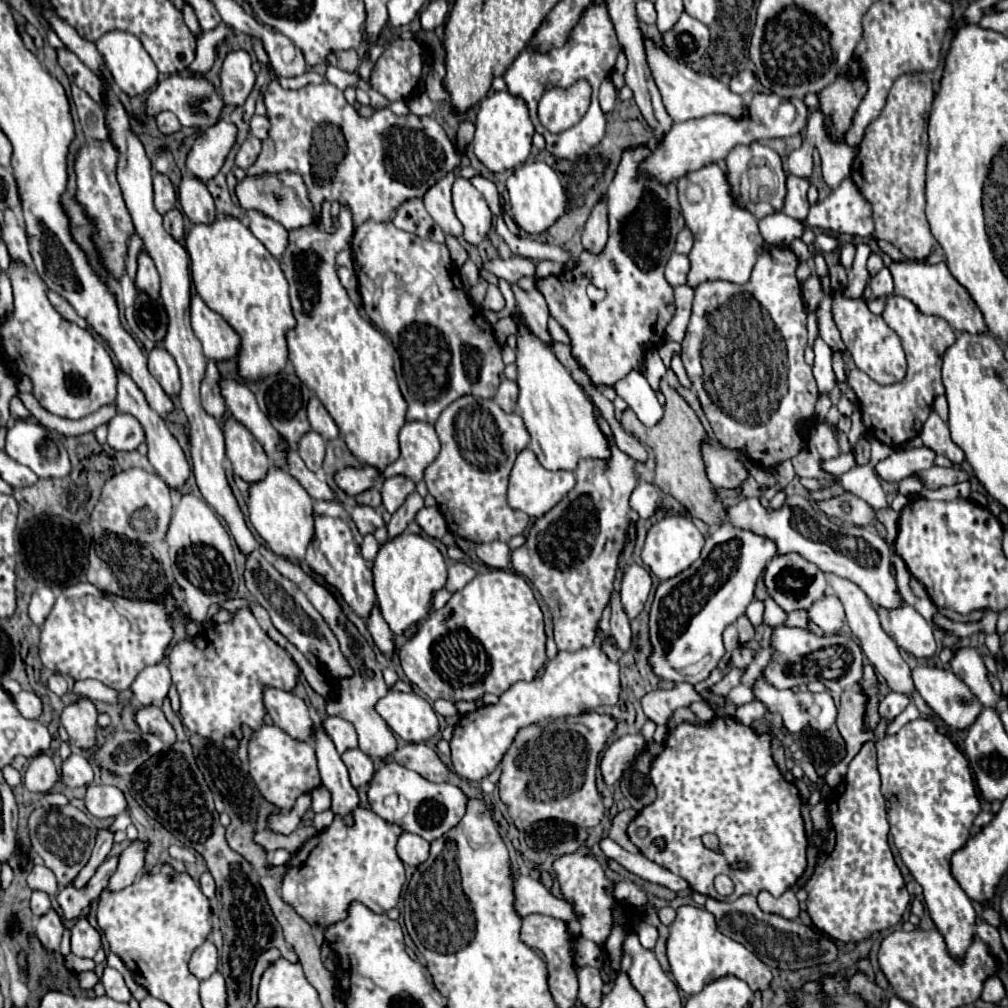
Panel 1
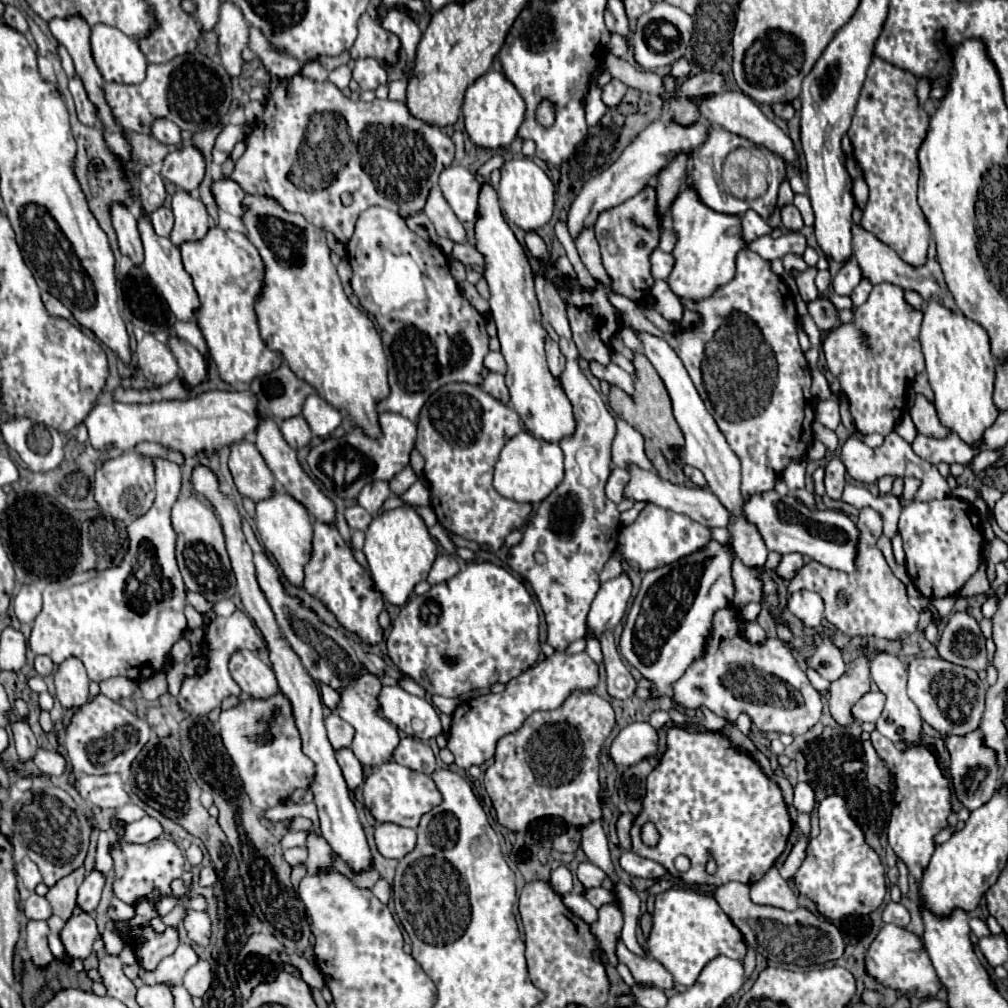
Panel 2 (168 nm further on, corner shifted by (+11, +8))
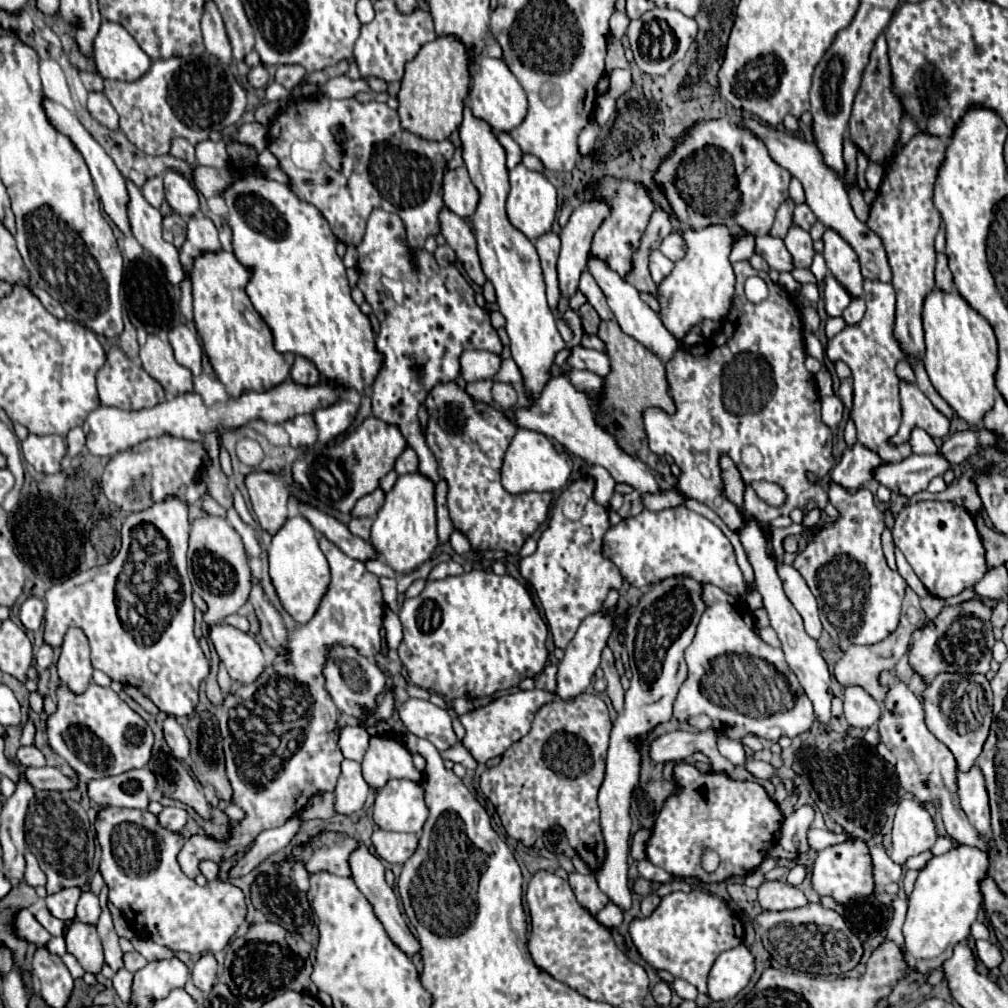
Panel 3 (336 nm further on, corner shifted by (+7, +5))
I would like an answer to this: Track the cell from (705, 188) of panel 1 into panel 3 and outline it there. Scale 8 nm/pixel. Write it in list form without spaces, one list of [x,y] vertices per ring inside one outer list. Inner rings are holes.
[[[709,225],[703,229],[685,227],[683,239],[687,243],[687,253],[675,263],[673,273],[659,283],[659,303],[661,303],[661,321],[665,327],[681,341],[681,337],[703,319],[725,319],[731,307],[735,275],[729,261],[731,249],[737,241],[737,235],[727,225]]]

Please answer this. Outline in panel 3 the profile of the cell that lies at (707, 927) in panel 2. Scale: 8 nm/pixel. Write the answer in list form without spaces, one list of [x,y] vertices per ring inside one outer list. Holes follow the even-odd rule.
[[[675,891],[675,893],[669,893],[667,897],[661,899],[659,907],[653,911],[651,917],[631,921],[629,933],[631,933],[631,939],[633,939],[635,947],[639,949],[641,957],[649,965],[653,965],[655,969],[665,969],[671,975],[689,981],[691,985],[697,987],[699,993],[707,993],[707,975],[709,975],[715,959],[719,957],[719,953],[741,945],[743,937],[745,937],[743,923],[737,917],[737,913],[733,909],[729,909],[729,905],[721,897],[715,897],[715,895],[705,893],[705,891],[691,891],[691,893]]]

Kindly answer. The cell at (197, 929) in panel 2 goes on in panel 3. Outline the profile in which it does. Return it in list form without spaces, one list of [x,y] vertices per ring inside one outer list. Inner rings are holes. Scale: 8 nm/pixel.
[[[117,807],[99,811],[95,829],[101,845],[99,871],[109,887],[109,901],[121,909],[137,935],[191,955],[217,953],[227,945],[245,919],[245,897],[229,881],[215,879],[199,887],[189,879],[177,863],[177,853],[185,845],[179,833],[161,829],[157,817],[147,811]]]

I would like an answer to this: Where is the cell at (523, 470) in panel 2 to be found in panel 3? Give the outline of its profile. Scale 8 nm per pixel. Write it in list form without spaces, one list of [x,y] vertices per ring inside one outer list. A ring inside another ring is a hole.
[[[519,427],[509,449],[507,449],[507,453],[505,453],[505,459],[503,459],[501,483],[513,495],[529,493],[529,491],[557,493],[559,489],[563,489],[567,485],[571,471],[573,471],[571,457],[563,451],[559,453],[555,449],[555,445],[551,443],[551,439],[547,439],[543,433]]]

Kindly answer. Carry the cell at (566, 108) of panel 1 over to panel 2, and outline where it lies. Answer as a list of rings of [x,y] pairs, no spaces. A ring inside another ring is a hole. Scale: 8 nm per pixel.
[[[543,102],[537,110],[537,120],[543,124],[543,126],[551,126],[553,124],[553,118],[555,118],[555,108],[553,104],[549,102]]]

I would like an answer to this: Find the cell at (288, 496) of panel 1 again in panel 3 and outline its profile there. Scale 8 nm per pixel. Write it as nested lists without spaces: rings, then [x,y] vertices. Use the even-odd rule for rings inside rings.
[[[301,515],[289,517],[281,525],[281,529],[273,535],[273,541],[267,549],[267,557],[269,557],[269,575],[283,607],[295,621],[305,625],[317,611],[317,605],[321,603],[321,597],[325,595],[325,589],[329,585],[329,565],[323,551],[319,549],[313,525]]]

